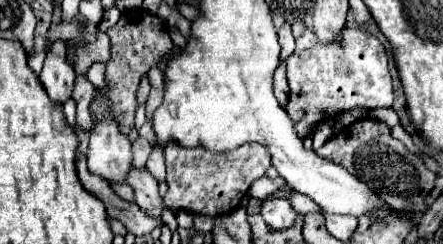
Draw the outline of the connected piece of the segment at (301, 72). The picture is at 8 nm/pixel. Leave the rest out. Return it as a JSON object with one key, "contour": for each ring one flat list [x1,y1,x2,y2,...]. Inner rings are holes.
{"contour":[[345,27,341,33,339,43,319,43,317,37,313,35,311,29,305,29,303,35,297,39,297,47,293,55,287,57,287,81,291,87,289,93,289,103,287,103,287,113,295,121,295,131,299,137,307,135,307,129,325,121,333,119,335,115,353,109,353,107,365,107,369,111,381,109,381,107,391,107,393,105,393,83,391,83,391,73,387,67,387,53,385,47,379,39,375,39,369,31,361,27]]}

